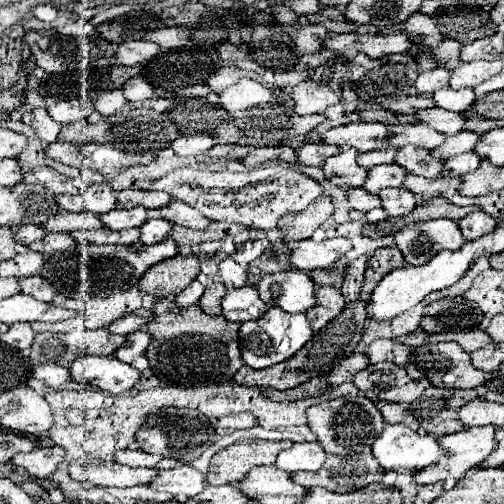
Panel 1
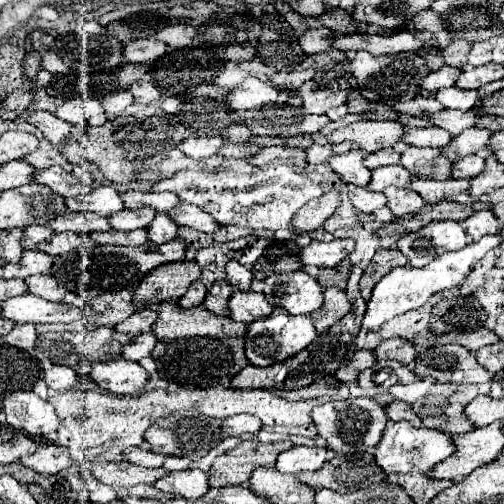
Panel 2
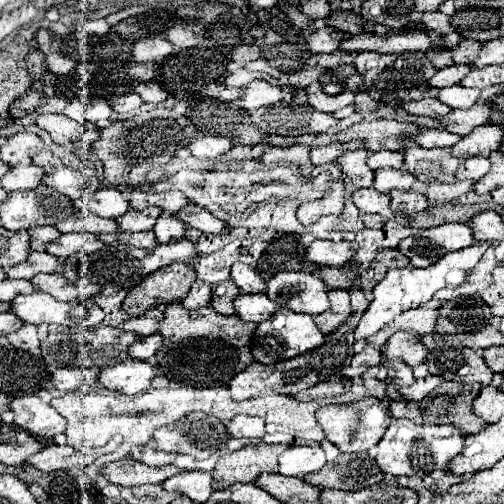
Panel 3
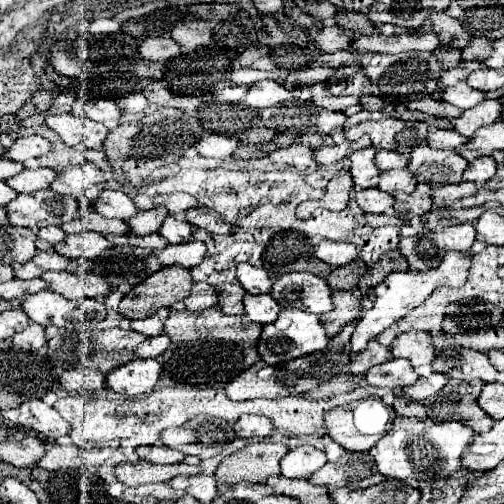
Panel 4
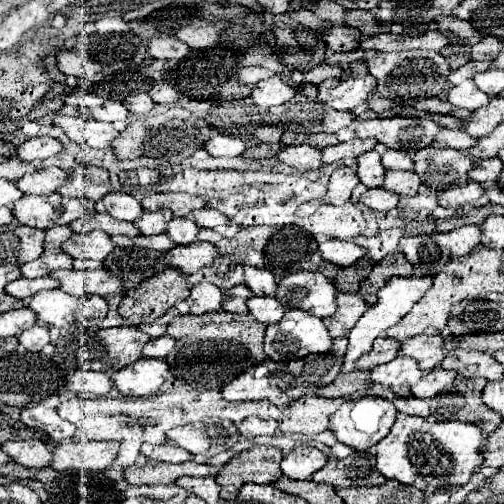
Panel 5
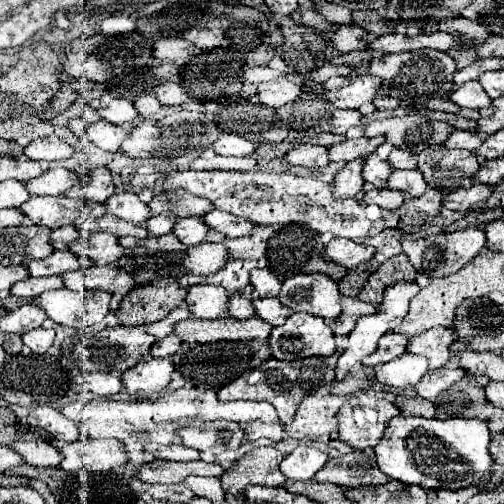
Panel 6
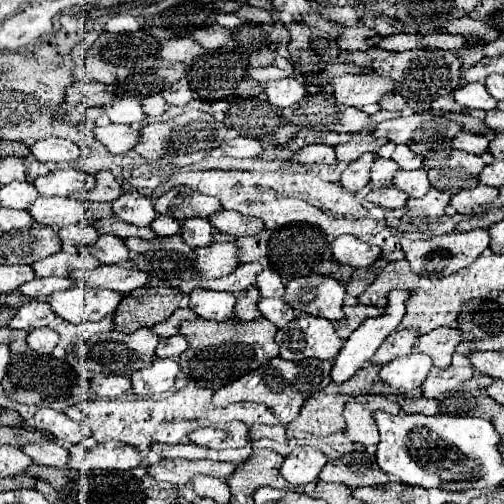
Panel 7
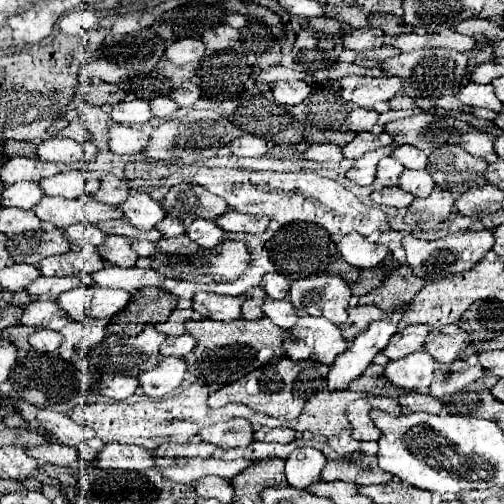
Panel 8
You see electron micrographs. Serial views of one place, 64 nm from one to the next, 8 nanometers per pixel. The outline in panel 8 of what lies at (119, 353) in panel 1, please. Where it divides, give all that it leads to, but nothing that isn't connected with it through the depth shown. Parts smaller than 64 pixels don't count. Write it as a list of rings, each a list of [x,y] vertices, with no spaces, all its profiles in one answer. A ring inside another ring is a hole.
[[[182,334],[182,336],[172,336],[166,338],[164,344],[160,346],[160,354],[162,356],[176,356],[176,358],[184,358],[188,352],[192,352],[196,346],[196,340],[190,334]]]

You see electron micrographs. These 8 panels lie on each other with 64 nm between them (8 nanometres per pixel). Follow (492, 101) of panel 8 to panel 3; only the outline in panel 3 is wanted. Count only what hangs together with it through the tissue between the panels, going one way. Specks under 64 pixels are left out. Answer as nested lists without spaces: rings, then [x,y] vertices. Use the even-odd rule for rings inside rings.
[[[460,84],[450,86],[450,88],[442,88],[438,94],[438,100],[450,108],[472,108],[478,102],[478,98],[480,98],[480,90],[464,88]]]

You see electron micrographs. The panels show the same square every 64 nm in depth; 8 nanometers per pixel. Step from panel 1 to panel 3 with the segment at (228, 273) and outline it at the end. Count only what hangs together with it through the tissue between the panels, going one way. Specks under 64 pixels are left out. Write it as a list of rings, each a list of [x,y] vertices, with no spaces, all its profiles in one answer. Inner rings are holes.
[[[242,262],[232,264],[230,278],[236,282],[240,292],[264,292],[264,288],[266,288],[264,278],[252,266],[242,264]]]

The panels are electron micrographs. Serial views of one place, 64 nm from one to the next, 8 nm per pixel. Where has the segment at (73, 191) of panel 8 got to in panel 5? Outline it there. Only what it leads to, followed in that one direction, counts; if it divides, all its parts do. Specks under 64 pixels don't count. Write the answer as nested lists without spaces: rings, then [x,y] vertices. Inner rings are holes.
[[[42,168],[16,180],[16,188],[24,194],[52,194],[68,180],[68,174],[60,168]]]

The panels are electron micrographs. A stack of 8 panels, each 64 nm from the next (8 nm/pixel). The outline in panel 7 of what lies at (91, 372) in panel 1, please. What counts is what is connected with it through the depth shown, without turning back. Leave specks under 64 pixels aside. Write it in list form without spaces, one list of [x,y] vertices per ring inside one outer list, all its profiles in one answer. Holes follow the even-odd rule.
[[[156,358],[148,368],[140,368],[130,374],[132,392],[138,396],[152,396],[152,394],[168,392],[176,382],[178,372],[180,372],[180,366],[176,360]]]

